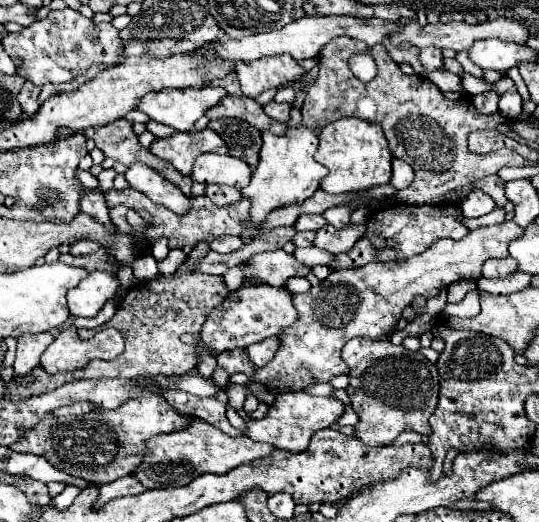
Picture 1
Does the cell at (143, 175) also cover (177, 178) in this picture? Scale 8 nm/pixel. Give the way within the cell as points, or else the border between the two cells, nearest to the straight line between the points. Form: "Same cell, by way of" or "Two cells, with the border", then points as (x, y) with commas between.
Two cells, with the border (128, 166), (136, 161), (144, 162), (147, 166), (154, 168), (165, 180), (175, 184), (185, 196), (190, 197)

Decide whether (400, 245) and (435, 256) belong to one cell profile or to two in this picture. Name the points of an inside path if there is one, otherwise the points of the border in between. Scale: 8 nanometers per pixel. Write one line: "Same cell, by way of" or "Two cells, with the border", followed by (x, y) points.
Two cells, with the border (351, 269), (364, 266), (366, 263), (390, 263), (408, 260), (411, 256), (425, 252), (427, 248), (430, 248), (439, 240), (463, 239), (469, 231)

